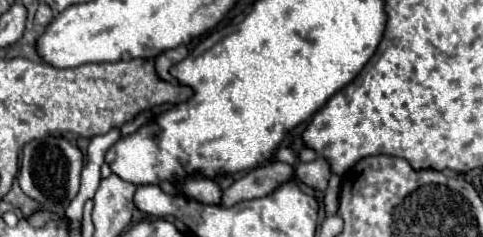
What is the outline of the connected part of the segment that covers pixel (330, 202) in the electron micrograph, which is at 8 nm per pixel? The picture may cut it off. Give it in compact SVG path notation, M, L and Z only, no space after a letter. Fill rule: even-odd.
M332 174L323 199L326 216L331 216L337 212L340 189L341 178L335 174Z

